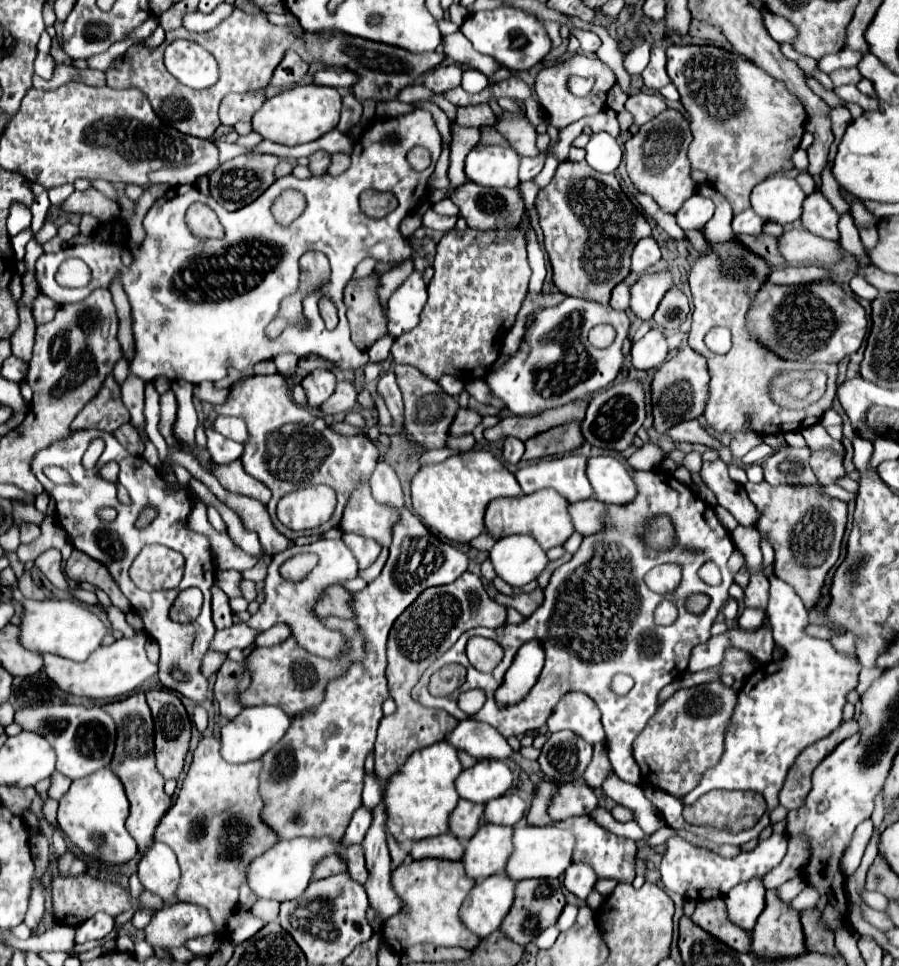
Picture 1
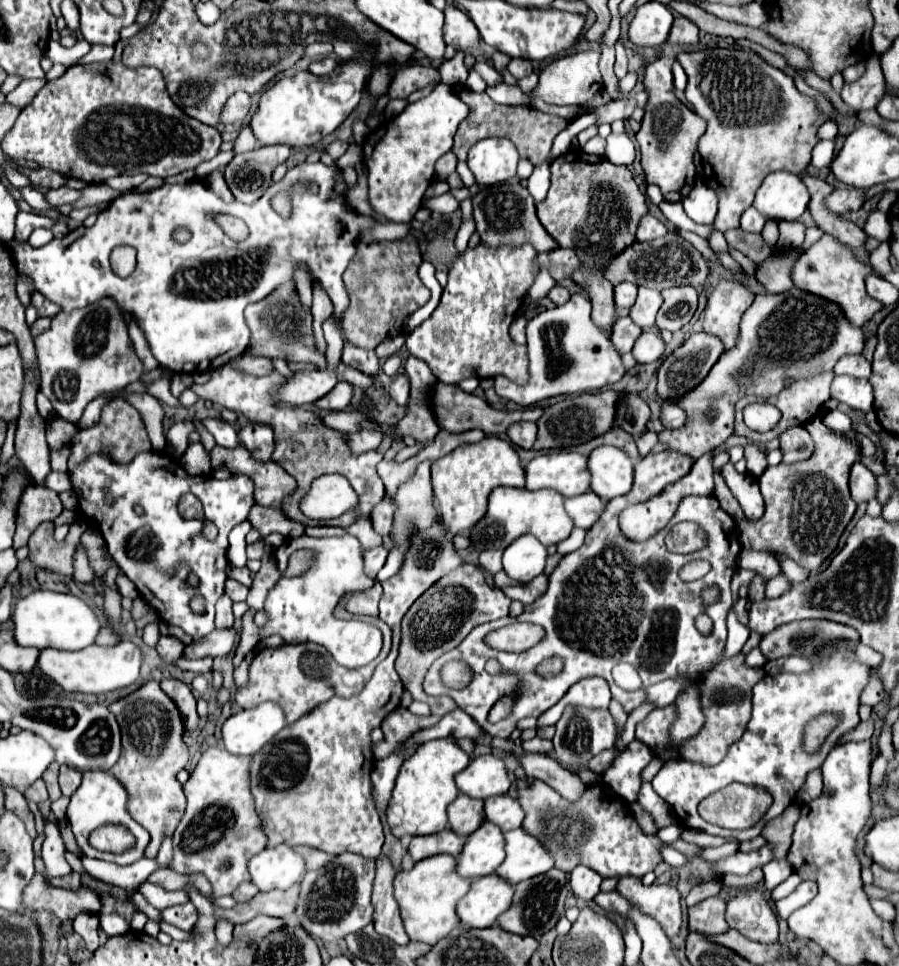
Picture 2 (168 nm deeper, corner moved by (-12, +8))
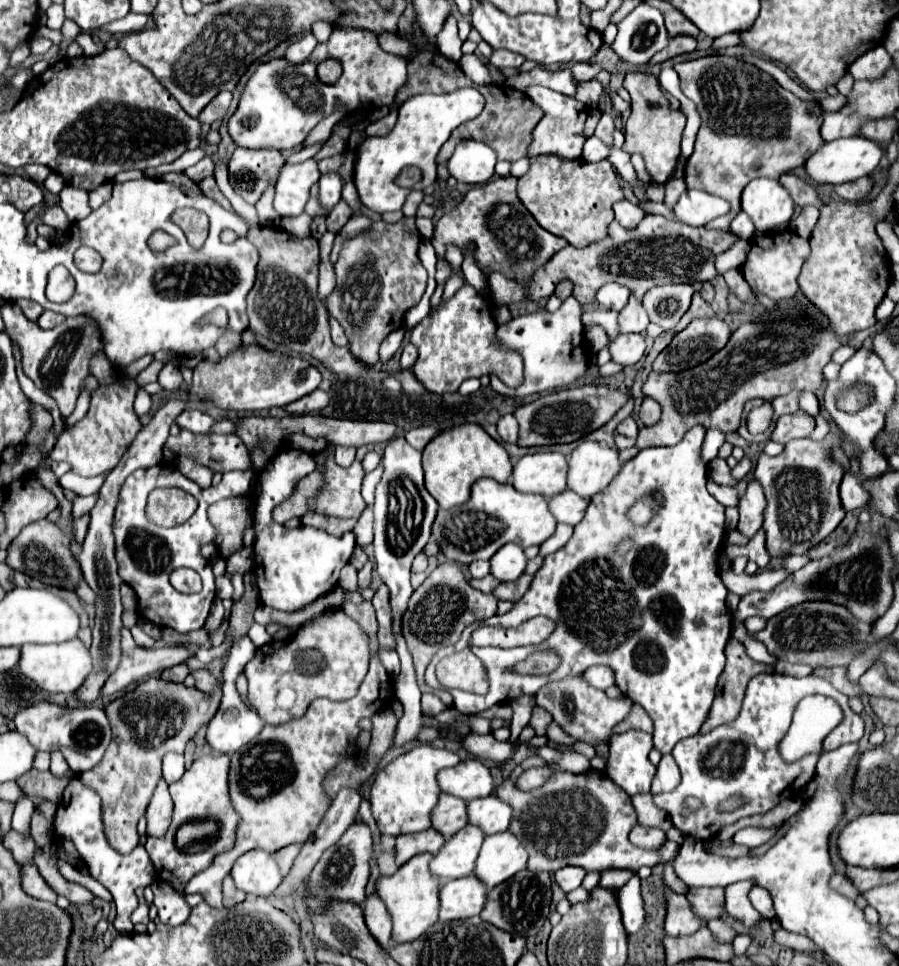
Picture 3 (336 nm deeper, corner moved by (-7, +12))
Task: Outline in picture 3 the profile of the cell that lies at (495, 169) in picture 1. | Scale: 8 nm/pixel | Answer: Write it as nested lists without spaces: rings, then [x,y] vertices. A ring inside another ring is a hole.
[[[472,139],[460,141],[448,159],[448,173],[458,183],[484,185],[494,175],[496,153],[486,145]]]

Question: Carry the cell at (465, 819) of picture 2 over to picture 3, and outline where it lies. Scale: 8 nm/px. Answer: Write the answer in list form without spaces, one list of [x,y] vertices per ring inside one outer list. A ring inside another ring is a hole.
[[[442,793],[440,801],[436,803],[436,809],[432,809],[432,829],[436,829],[448,839],[456,831],[460,831],[466,823],[468,823],[466,801]]]

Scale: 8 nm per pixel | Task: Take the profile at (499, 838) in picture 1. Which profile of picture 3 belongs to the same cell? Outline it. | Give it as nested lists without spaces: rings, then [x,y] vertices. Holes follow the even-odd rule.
[[[466,825],[450,839],[446,839],[444,849],[436,853],[430,861],[430,871],[440,877],[440,881],[460,879],[474,871],[484,833],[474,825]]]

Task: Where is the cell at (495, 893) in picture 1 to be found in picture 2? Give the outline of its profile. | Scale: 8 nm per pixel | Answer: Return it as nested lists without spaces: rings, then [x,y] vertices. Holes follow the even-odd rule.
[[[499,875],[479,877],[471,883],[469,893],[459,901],[461,921],[475,929],[491,927],[513,903],[513,885]]]

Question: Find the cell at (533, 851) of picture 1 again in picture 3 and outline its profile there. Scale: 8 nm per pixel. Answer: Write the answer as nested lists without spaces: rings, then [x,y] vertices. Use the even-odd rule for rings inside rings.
[[[510,831],[488,835],[480,849],[480,857],[476,859],[474,875],[484,881],[486,889],[492,889],[526,869],[526,861],[526,849]]]

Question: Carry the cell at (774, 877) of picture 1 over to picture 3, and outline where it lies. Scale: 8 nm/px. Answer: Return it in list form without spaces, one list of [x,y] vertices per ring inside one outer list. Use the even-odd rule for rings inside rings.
[[[740,881],[740,883],[732,883],[725,887],[725,908],[728,917],[742,921],[746,927],[754,929],[754,927],[758,927],[762,915],[748,901],[750,887],[752,887],[750,881]]]

